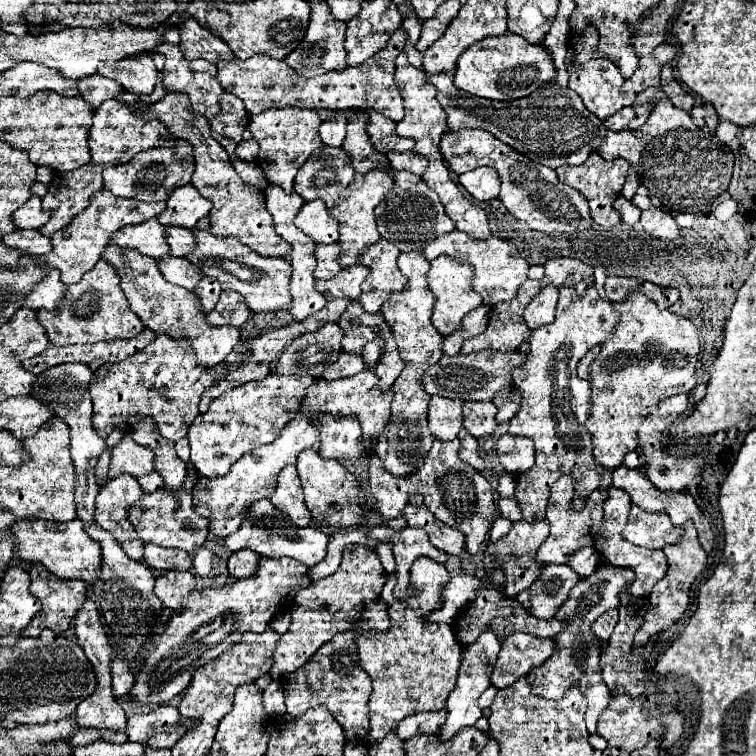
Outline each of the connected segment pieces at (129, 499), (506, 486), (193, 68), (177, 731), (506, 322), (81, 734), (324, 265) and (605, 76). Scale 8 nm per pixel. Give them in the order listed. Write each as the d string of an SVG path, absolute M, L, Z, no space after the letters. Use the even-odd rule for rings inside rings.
M120 475L112 481L106 481L96 495L94 523L112 533L132 561L142 561L144 543L138 539L134 527L128 523L126 513L140 497L142 489L132 475Z
M502 471L502 475L498 477L498 493L500 493L500 497L512 497L514 489L516 489L516 479L510 473Z
M168 27L164 35L164 43L151 52L162 53L166 57L166 71L164 71L164 87L168 91L178 91L186 93L192 103L194 115L204 115L206 119L212 119L218 115L218 95L224 91L216 79L216 65L208 61L186 61L178 49L178 39L180 39L180 29L178 27Z
M160 705L150 713L132 715L128 719L126 733L110 733L102 735L104 741L138 741L150 743L150 747L174 747L174 743L186 733L182 727L182 717L176 707Z
M527 279L519 287L514 299L494 305L489 313L488 331L464 341L462 353L474 353L482 349L516 351L522 343L526 343L530 339L530 329L526 327L522 315L541 289L539 280Z
M78 727L78 731L76 731L76 735L72 737L72 747L80 747L80 745L88 745L88 743L92 743L92 741L98 741L98 729L82 729L82 727Z
M338 243L316 245L316 249L314 249L314 257L316 257L314 279L332 279L334 275L340 273L342 267L338 265L338 253L340 253Z
M586 27L586 33L580 37L572 39L572 45L568 47L568 55L566 55L566 67L568 67L568 87L572 91L576 91L584 105L598 117L598 119L606 119L608 115L620 111L622 107L628 107L634 103L636 95L634 93L622 93L620 87L624 85L624 77L620 73L620 69L608 61L608 59L592 59L592 53L598 47L598 31L594 27Z

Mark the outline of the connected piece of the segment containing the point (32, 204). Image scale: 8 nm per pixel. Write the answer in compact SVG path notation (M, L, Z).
M32 195L12 215L12 221L14 221L16 229L40 229L46 223L46 219L50 219L50 213L42 211L40 197L36 197L36 195Z

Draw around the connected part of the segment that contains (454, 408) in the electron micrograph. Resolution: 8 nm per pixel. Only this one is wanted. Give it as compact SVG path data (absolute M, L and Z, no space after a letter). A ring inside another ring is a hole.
M432 397L428 405L428 427L440 441L456 439L462 427L462 401Z

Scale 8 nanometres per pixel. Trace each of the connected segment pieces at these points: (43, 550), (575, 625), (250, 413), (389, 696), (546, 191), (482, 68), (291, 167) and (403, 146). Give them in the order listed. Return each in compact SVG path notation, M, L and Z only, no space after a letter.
M20 519L10 527L10 531L16 537L16 553L20 561L42 563L54 575L82 579L90 585L98 581L102 551L100 545L84 533L80 519L68 523L54 523L50 519Z
M598 567L590 577L580 579L576 587L570 591L566 603L558 609L554 615L556 619L564 621L566 627L560 635L554 639L554 655L542 663L542 667L534 667L534 671L528 673L530 685L534 695L546 697L546 699L562 699L566 689L578 685L580 691L588 697L588 711L586 711L586 725L590 733L596 733L596 723L600 713L606 709L610 701L610 691L602 681L600 675L600 639L592 631L592 623L608 609L616 609L620 605L620 591L624 585L634 581L632 569L622 567Z
M272 373L262 381L244 383L214 399L208 413L198 415L188 431L192 447L190 461L196 465L198 473L204 477L226 475L228 469L236 463L236 457L242 457L246 451L258 445L266 445L268 439L276 439L280 429L288 425L296 411L300 411L304 389L312 383L314 379L310 377L286 377Z
M428 557L418 559L410 569L410 579L420 595L406 601L396 601L392 589L396 575L390 573L382 589L382 599L390 605L392 627L388 633L372 633L372 637L358 635L360 667L372 679L372 695L368 701L370 709L370 733L368 743L378 743L386 733L394 731L398 723L414 713L440 711L446 703L448 693L454 689L458 667L462 663L462 649L454 639L450 625L446 623L424 623L422 617L438 609L440 593L448 583L450 575L444 565L434 563Z
M462 129L462 131L450 131L450 135L444 133L440 141L440 153L448 163L450 171L454 173L466 173L484 165L494 167L502 183L500 201L516 219L526 221L528 227L534 231L576 233L576 231L588 231L594 225L594 221L590 219L586 199L572 187L562 185L554 169L538 165L526 155L514 151L512 147L506 147L506 143L494 139L494 135L490 135L488 131Z
M502 33L474 43L458 57L458 65L454 71L454 85L476 97L492 101L508 101L530 95L542 83L550 81L554 73L556 69L552 65L550 53L542 45L532 45L514 33Z
M284 107L284 109L268 109L260 115L252 115L248 121L248 129L252 133L252 139L258 141L260 153L258 153L258 167L262 167L266 179L278 187L282 187L286 193L294 191L294 177L298 169L306 163L306 159L314 153L316 147L322 145L318 129L320 119L314 111L306 111L302 107Z
M364 111L368 121L366 121L366 131L370 133L370 141L372 141L372 147L378 151L378 153L390 153L390 151L410 151L410 147L414 147L414 141L412 139L404 139L404 137L398 137L394 133L394 127L396 123L386 119L384 115L378 115L376 111Z

